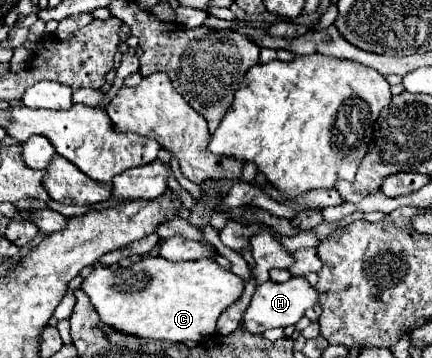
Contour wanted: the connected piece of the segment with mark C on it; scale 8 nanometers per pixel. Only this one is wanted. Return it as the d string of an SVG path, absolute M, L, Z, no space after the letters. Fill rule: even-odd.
M144 257L128 269L112 273L110 267L94 267L82 281L82 291L90 297L92 307L102 323L124 335L158 341L202 341L214 335L222 311L242 295L242 279L222 269L214 259L172 263L162 257Z

